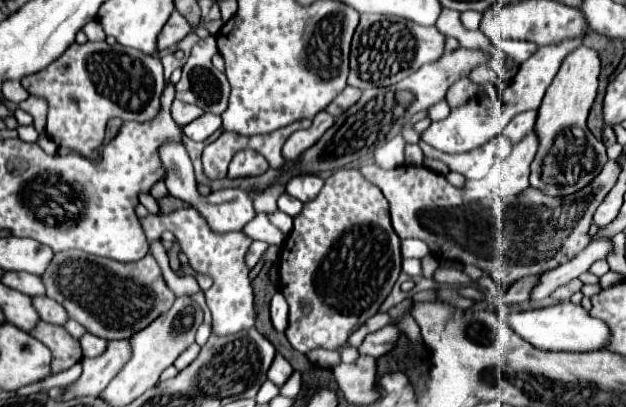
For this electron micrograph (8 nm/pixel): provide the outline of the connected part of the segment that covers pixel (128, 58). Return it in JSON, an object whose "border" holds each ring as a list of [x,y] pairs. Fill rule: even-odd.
{"border":[[[74,42],[64,50],[64,54],[58,60],[54,60],[44,70],[26,76],[26,80],[20,84],[30,94],[48,100],[46,134],[50,140],[54,140],[58,146],[80,152],[82,156],[96,158],[98,148],[104,140],[106,122],[110,118],[150,122],[160,114],[160,94],[164,90],[164,74],[158,56],[142,56],[142,52],[136,52],[134,48],[124,48],[120,44],[110,46],[106,42],[86,42],[86,44]]]}

